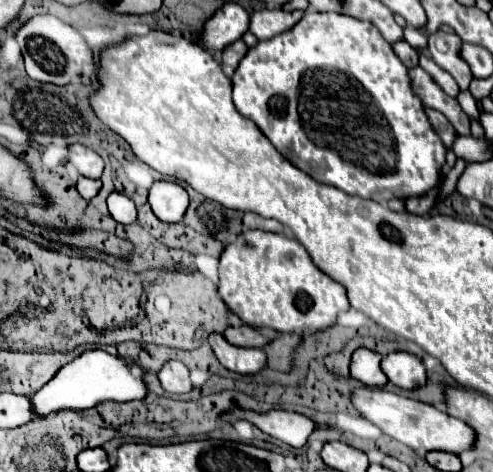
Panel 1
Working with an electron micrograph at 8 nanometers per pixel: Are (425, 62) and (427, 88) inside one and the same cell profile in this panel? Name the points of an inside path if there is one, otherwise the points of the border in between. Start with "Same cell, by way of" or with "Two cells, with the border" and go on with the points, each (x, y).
Two cells, with the border (419, 70), (425, 70), (433, 78), (433, 81), (444, 89), (447, 95), (456, 98)

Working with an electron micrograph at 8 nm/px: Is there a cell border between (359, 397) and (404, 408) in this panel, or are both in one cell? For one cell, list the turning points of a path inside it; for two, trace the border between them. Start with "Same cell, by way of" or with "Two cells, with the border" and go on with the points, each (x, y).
Same cell, by way of (367, 407)

